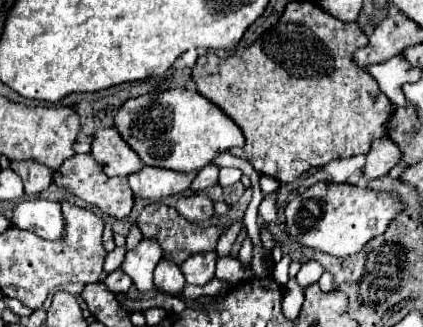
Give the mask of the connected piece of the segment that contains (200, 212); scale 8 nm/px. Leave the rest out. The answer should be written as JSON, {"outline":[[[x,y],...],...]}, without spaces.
{"outline":[[[191,194],[177,200],[177,212],[189,222],[203,222],[215,216],[213,200],[207,194]]]}

